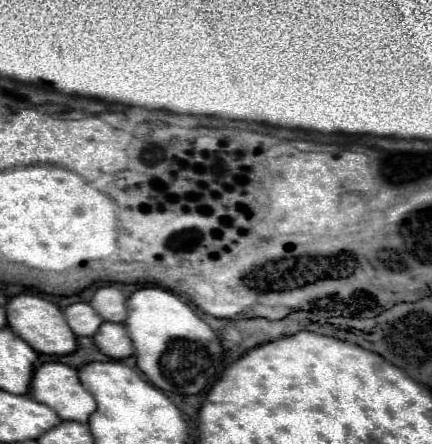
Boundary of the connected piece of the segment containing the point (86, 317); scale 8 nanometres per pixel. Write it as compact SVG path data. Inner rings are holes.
M72 303L64 309L64 317L68 327L72 327L74 335L78 337L94 337L102 319L88 303Z

